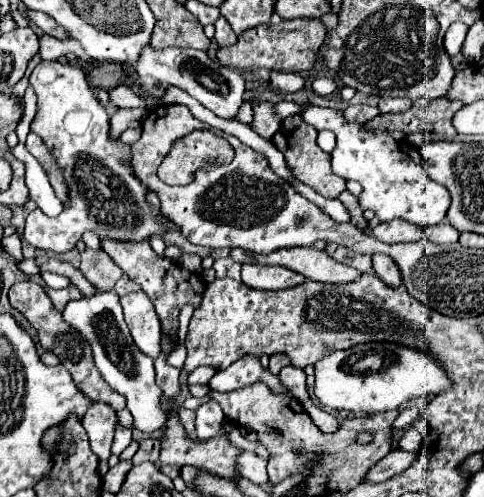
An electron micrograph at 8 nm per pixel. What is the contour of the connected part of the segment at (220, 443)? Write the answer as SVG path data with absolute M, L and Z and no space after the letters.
M174 413L168 421L168 429L164 431L164 441L162 441L162 451L160 451L160 465L196 465L208 473L220 475L220 477L238 477L238 471L234 469L236 465L236 457L238 457L240 449L236 449L234 445L230 445L224 437L214 437L214 439L206 439L206 441L192 441L188 439L188 435L184 433L182 425L178 423L178 415Z

